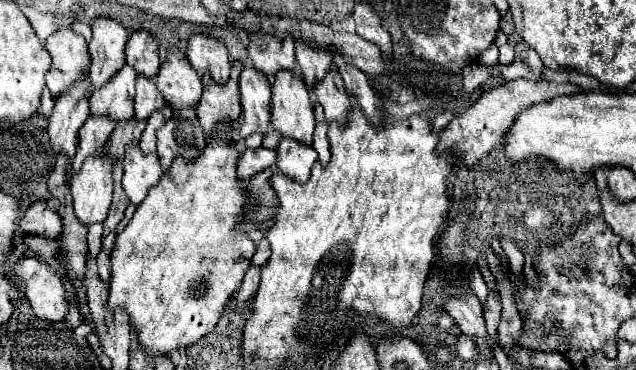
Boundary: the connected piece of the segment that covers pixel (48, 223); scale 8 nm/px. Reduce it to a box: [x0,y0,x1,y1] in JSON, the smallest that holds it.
[20,201,62,239]

